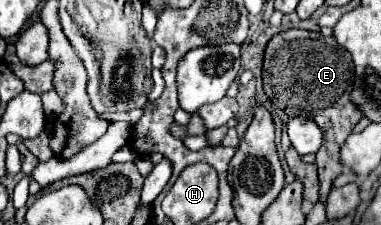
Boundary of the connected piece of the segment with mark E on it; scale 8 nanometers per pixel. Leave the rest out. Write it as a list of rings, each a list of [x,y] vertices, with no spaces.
[[[288,29],[284,33],[274,35],[264,51],[264,65],[262,65],[262,81],[264,91],[268,99],[282,111],[286,111],[290,117],[310,117],[314,123],[324,131],[324,143],[316,153],[316,165],[318,165],[318,177],[320,177],[320,201],[327,200],[328,193],[332,189],[334,177],[342,173],[342,165],[338,163],[338,151],[344,139],[352,133],[352,127],[360,121],[360,115],[356,107],[350,103],[350,91],[352,91],[352,77],[354,77],[354,65],[352,57],[346,49],[340,49],[336,45],[334,37],[322,37],[316,31],[304,31],[304,29]]]

